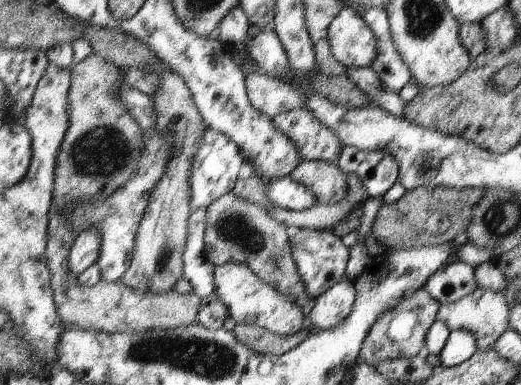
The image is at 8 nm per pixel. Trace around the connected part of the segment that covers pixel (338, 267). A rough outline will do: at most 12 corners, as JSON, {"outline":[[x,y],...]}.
{"outline":[[330,229],[290,237],[304,292],[345,278],[350,249]]}

